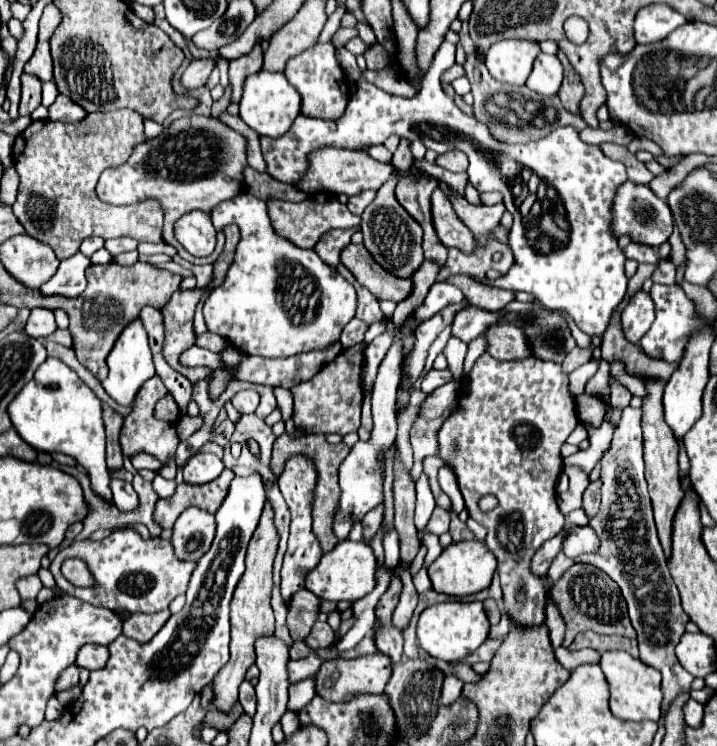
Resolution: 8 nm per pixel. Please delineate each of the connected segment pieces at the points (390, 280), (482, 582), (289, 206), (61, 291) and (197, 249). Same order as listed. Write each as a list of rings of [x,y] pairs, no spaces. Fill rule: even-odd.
[[[347,245],[341,253],[341,263],[355,275],[355,279],[367,287],[377,299],[391,299],[395,303],[409,297],[413,289],[411,279],[399,279],[385,269],[371,257],[365,245]]]
[[[477,539],[461,541],[461,543],[451,543],[449,547],[445,547],[443,553],[429,565],[429,579],[437,593],[463,597],[463,595],[479,593],[485,587],[489,587],[495,567],[497,567],[497,559],[483,541],[477,541]]]
[[[317,193],[301,203],[287,203],[287,201],[271,199],[267,201],[267,207],[269,207],[269,217],[277,235],[289,239],[293,245],[301,249],[313,249],[321,235],[325,235],[331,229],[351,229],[359,225],[359,217],[353,215],[347,209],[347,205],[339,203],[335,195],[329,195],[329,193]]]
[[[75,253],[73,257],[61,261],[57,273],[45,285],[41,285],[41,293],[43,295],[63,295],[71,299],[79,297],[87,287],[85,269],[89,265],[91,261],[83,253]]]
[[[191,211],[175,223],[175,239],[195,257],[211,255],[216,246],[216,233],[205,211]]]

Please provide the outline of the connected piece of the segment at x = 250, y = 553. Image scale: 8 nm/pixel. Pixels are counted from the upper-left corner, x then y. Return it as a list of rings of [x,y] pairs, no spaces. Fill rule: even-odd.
[[[267,501],[263,507],[263,515],[257,525],[257,531],[253,533],[253,539],[249,541],[249,547],[247,547],[247,557],[245,557],[247,569],[243,577],[239,579],[231,599],[231,645],[229,645],[231,657],[213,679],[213,689],[215,689],[213,707],[217,707],[219,711],[231,711],[231,707],[237,703],[237,689],[245,679],[245,671],[255,663],[255,655],[253,655],[255,639],[263,635],[273,635],[275,617],[271,609],[271,587],[273,587],[271,571],[273,571],[277,543],[279,539],[277,539],[277,529],[273,523],[273,507],[269,507],[269,501]]]

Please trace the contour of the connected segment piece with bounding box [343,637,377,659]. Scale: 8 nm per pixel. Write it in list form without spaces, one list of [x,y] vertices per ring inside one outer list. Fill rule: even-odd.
[[[365,637],[361,639],[351,651],[347,651],[343,655],[343,659],[357,659],[357,657],[363,657],[363,655],[373,655],[377,653],[377,647],[375,647],[375,641],[371,637]]]

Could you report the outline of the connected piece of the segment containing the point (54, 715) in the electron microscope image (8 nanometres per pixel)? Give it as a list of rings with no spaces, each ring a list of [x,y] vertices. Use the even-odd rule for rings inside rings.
[[[55,696],[51,697],[51,701],[48,701],[46,707],[45,719],[49,721],[60,719],[64,711],[64,707]]]

